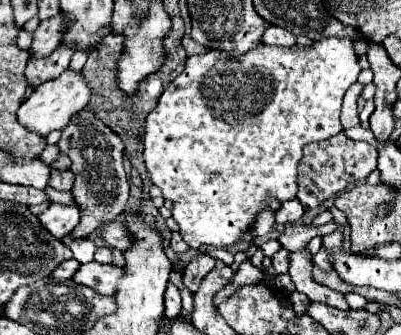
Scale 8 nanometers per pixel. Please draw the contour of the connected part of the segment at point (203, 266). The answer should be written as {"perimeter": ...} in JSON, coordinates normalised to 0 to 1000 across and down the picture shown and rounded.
{"perimeter":[[[499,758],[499,764],[489,764],[489,770],[464,794],[464,806],[459,806],[459,848],[469,854],[474,872],[489,872],[489,866],[494,866],[504,830],[534,800],[534,788],[539,788],[539,770],[534,770],[534,764],[524,764],[524,758]]]}

